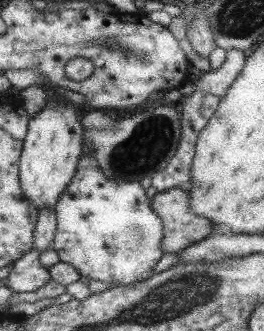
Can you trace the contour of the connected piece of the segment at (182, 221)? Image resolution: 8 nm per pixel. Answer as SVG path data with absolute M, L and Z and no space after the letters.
M171 188L166 192L157 193L151 199L152 208L161 216L164 224L164 252L177 252L191 246L193 243L199 243L213 233L215 226L211 224L208 217L203 217L193 212L189 206L189 192L181 188Z

